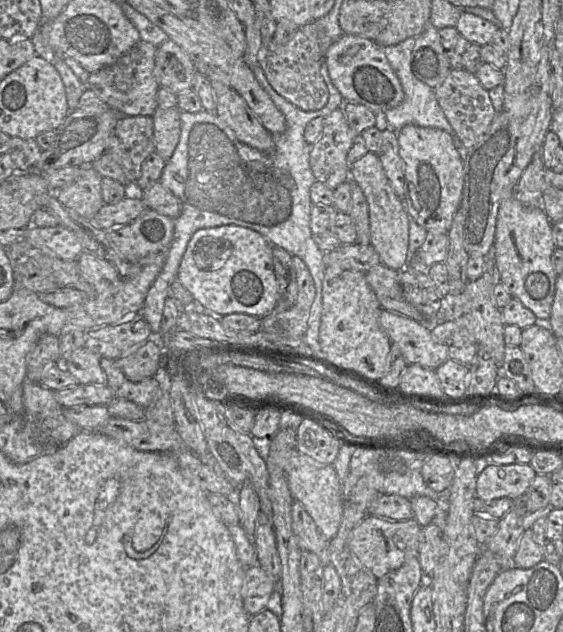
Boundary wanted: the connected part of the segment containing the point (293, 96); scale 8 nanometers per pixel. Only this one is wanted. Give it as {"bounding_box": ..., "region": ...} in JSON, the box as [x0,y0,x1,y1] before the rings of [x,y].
{"bounding_box":[260,29,329,111],"region":[[[297,29],[292,39],[285,45],[277,45],[274,39],[272,40],[260,67],[278,94],[303,111],[317,111],[322,109],[329,99],[328,88],[321,75],[323,62],[324,54],[318,45]]]}

